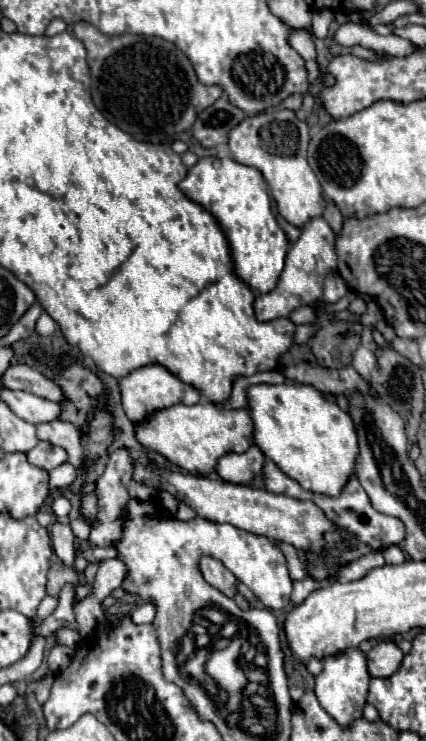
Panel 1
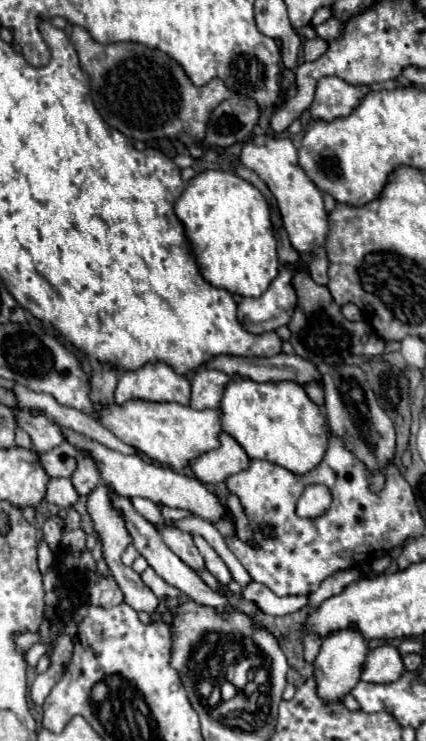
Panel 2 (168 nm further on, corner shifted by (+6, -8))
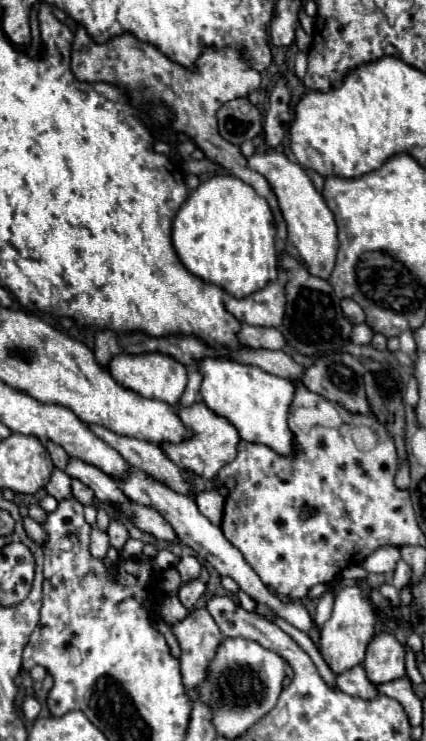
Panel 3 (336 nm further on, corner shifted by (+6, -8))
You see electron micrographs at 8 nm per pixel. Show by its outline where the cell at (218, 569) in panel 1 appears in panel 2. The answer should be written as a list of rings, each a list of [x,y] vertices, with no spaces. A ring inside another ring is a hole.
[[[165,528],[159,532],[161,538],[165,540],[165,544],[195,572],[205,570],[205,558],[199,554],[197,546],[191,540],[189,532],[183,532],[179,528]]]

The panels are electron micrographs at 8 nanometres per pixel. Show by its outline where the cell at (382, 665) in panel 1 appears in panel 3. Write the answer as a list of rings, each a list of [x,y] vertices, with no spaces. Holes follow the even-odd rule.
[[[391,632],[373,636],[363,660],[367,678],[373,684],[391,682],[405,676],[405,650]]]

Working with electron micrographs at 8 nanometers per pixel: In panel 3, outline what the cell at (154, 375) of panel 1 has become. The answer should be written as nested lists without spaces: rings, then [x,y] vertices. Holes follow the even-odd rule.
[[[121,352],[121,354],[115,354],[111,360],[109,360],[109,370],[113,374],[113,378],[123,384],[125,388],[145,396],[145,398],[155,398],[155,400],[161,400],[161,402],[167,402],[167,404],[175,404],[179,402],[183,390],[185,390],[185,384],[187,384],[187,370],[185,366],[175,360],[173,356],[167,356],[167,354],[159,354],[159,352],[149,352],[149,354],[127,354],[127,352]]]

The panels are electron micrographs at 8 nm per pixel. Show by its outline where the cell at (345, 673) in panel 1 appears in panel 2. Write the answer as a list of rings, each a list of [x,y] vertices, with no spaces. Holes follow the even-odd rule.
[[[339,630],[323,640],[321,652],[315,658],[313,666],[315,666],[317,694],[321,696],[321,700],[325,700],[325,704],[341,702],[343,696],[349,694],[357,686],[357,682],[361,680],[359,676],[361,676],[361,668],[363,668],[367,650],[369,650],[367,642],[363,640],[363,636],[357,630]]]

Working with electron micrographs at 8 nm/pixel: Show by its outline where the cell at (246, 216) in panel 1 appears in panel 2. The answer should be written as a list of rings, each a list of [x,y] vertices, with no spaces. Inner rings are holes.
[[[205,170],[189,180],[175,202],[175,214],[185,226],[203,278],[215,288],[257,298],[277,276],[279,258],[269,222],[269,206],[263,194],[247,180],[233,172]]]

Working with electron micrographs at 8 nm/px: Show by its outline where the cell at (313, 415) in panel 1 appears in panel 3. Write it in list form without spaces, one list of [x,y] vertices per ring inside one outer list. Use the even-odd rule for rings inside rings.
[[[211,356],[197,360],[195,368],[203,376],[203,402],[213,412],[227,418],[237,428],[243,440],[265,444],[283,456],[289,456],[293,452],[293,434],[287,426],[287,414],[295,394],[295,386],[291,380],[269,374],[259,366],[247,366],[233,360],[219,360]]]

